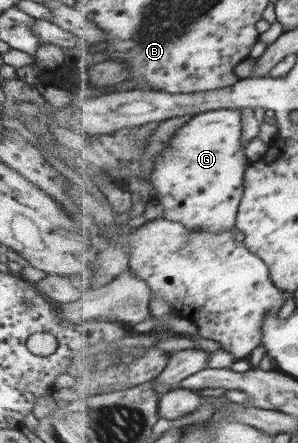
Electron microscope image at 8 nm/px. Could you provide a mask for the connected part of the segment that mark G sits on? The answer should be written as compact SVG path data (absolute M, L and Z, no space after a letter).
M242 109L211 110L195 115L187 124L178 128L171 143L157 155L155 171L151 182L156 189L156 197L166 206L164 218L182 222L194 229L211 229L215 232L237 227L237 221L246 195L246 174L251 158L244 144L245 122Z

